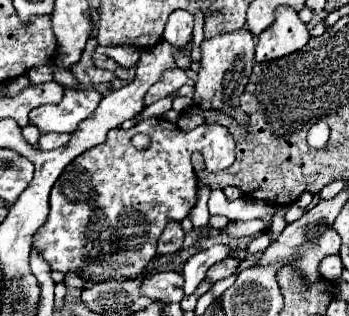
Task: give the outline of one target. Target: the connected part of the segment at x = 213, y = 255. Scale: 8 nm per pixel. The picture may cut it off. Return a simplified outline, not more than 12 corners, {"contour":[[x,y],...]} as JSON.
{"contour":[[223,244],[201,250],[183,266],[185,294],[193,294],[207,270],[229,256]]}

